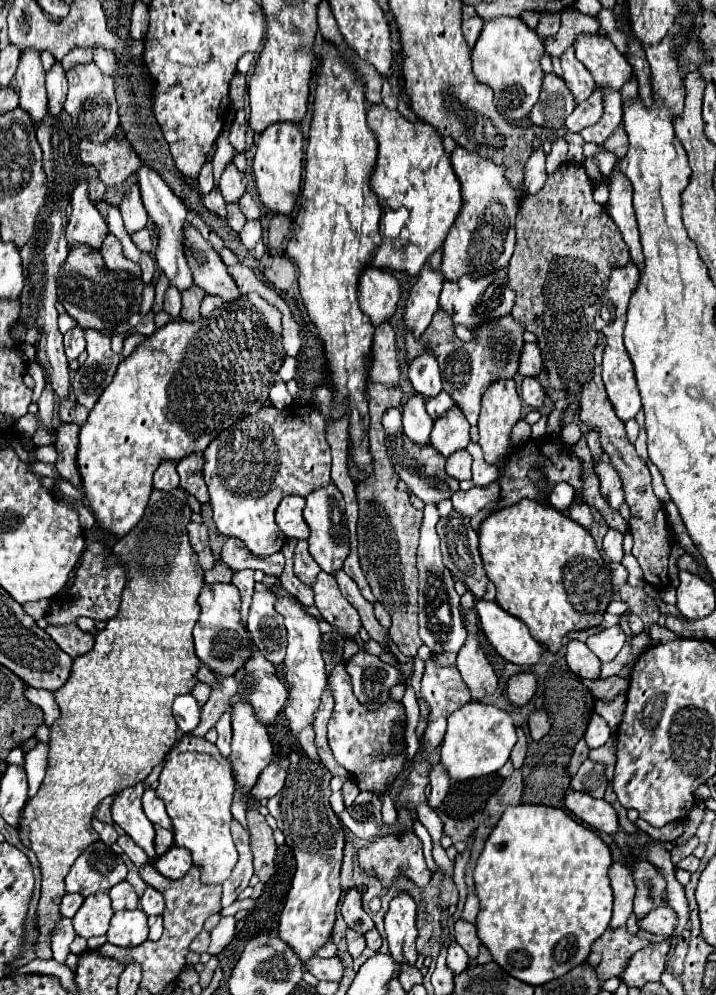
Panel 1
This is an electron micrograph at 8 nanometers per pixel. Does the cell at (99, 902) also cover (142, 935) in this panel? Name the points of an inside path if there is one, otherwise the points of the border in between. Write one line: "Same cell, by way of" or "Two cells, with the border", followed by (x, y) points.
Two cells, with the border (106, 935), (108, 929), (110, 928), (110, 921), (112, 920), (112, 917), (114, 916), (115, 912)

